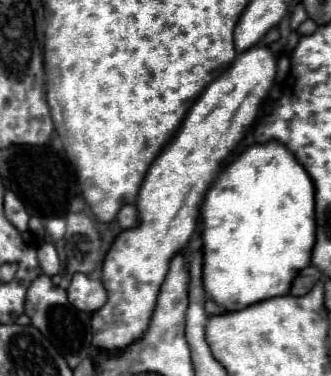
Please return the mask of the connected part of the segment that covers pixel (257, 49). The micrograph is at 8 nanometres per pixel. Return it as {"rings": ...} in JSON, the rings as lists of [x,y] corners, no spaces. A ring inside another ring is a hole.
{"rings":[[[253,46],[239,54],[237,60],[197,98],[183,120],[179,134],[175,134],[155,158],[137,196],[141,224],[121,232],[105,256],[103,286],[107,290],[107,302],[93,312],[91,346],[119,350],[135,342],[135,338],[147,330],[169,262],[191,238],[199,206],[219,172],[221,160],[241,142],[257,118],[261,102],[273,86],[275,74],[277,62],[267,46]]]}

